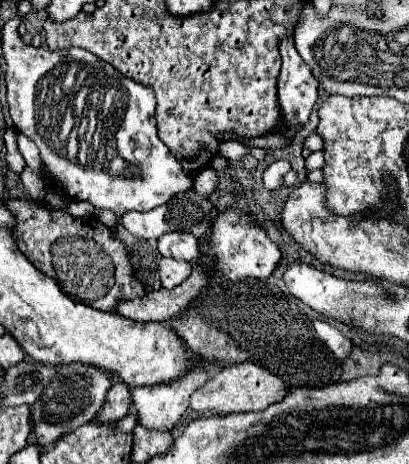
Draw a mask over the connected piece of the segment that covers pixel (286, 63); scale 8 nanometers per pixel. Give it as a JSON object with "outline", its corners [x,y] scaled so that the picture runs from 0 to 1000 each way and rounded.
{"outline":[[[692,84],[682,114],[692,127],[682,162],[682,226],[697,265],[677,282],[692,287],[716,269],[751,265],[760,235],[780,213],[780,175],[760,162],[751,136],[741,136],[716,84]]]}

